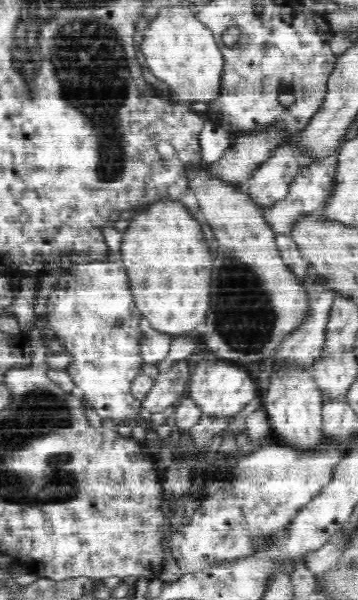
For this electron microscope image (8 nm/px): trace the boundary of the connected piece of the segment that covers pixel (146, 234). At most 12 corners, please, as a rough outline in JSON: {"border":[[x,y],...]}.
{"border":[[181,201],[138,210],[120,252],[150,327],[196,336],[214,256]]}

